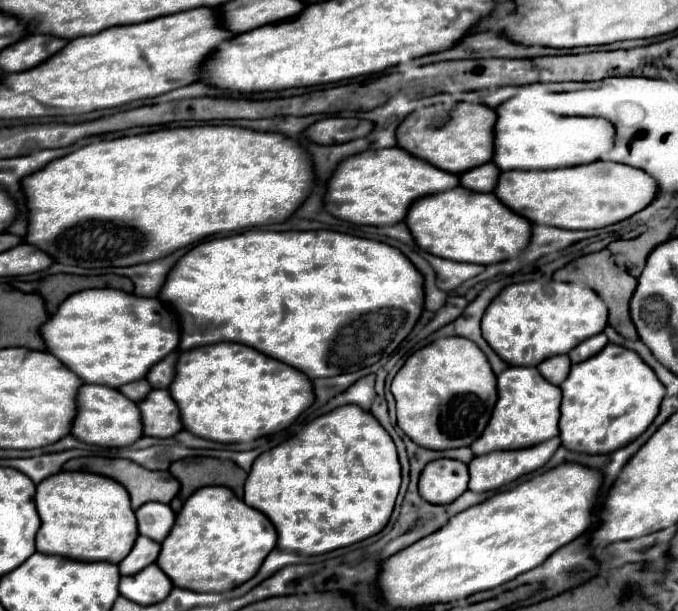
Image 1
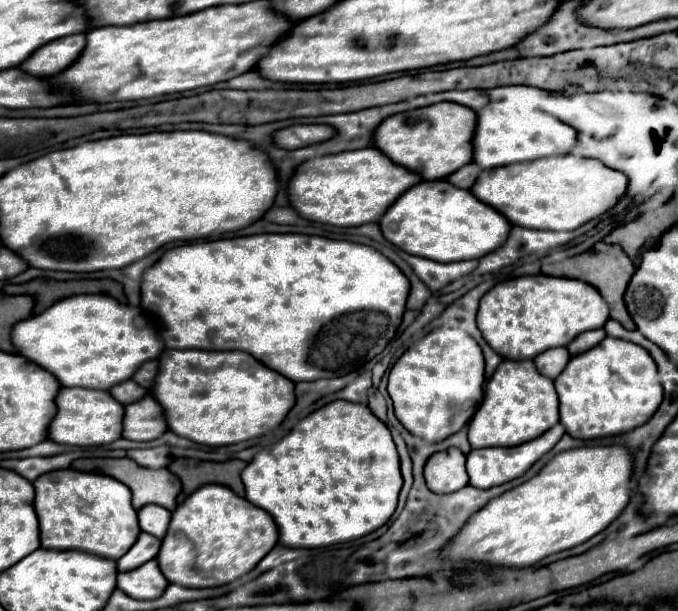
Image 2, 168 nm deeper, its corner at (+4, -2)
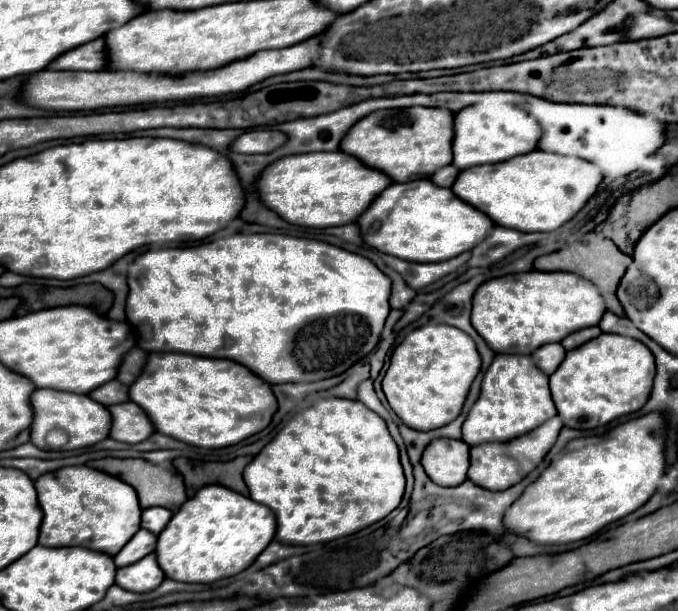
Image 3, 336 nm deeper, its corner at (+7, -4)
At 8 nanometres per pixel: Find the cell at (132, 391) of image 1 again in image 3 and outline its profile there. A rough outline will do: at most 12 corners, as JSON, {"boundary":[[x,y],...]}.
{"boundary":[[112,380],[90,394],[92,400],[112,406],[128,402],[128,386]]}

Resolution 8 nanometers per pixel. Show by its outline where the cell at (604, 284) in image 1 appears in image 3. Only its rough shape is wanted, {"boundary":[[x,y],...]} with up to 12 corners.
{"boundary":[[608,238],[542,256],[534,268],[562,270],[598,288],[606,308],[624,316],[618,282],[632,264]]}

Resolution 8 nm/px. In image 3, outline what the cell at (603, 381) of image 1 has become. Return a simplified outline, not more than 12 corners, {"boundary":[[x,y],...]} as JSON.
{"boundary":[[600,334],[550,376],[564,426],[592,430],[638,412],[654,358]]}

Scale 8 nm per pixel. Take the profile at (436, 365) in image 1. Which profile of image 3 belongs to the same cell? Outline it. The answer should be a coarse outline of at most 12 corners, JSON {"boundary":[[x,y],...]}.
{"boundary":[[454,326],[406,334],[382,390],[414,430],[456,420],[480,354]]}

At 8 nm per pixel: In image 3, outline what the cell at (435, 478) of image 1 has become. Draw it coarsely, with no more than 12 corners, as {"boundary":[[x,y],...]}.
{"boundary":[[436,440],[422,466],[438,486],[466,480],[470,446]]}

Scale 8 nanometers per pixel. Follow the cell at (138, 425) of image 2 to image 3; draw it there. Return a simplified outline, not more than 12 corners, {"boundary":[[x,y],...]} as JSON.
{"boundary":[[134,402],[108,408],[110,438],[138,444],[154,434],[148,414]]}

